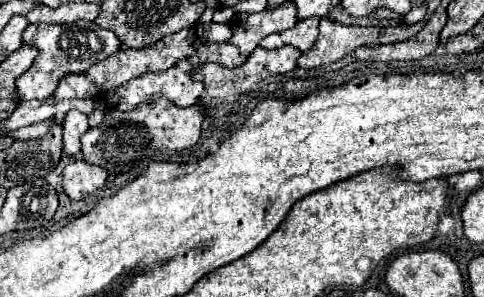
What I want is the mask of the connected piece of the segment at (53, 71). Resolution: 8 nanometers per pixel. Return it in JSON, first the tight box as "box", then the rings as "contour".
{"box":[17,21,121,101],"contour":[[[75,21],[71,25],[45,25],[45,23],[29,25],[23,33],[23,43],[39,49],[33,67],[17,79],[19,97],[25,101],[51,97],[63,75],[87,71],[95,63],[111,57],[115,51],[121,49],[121,41],[113,31],[97,27],[97,23],[91,21]]]}

